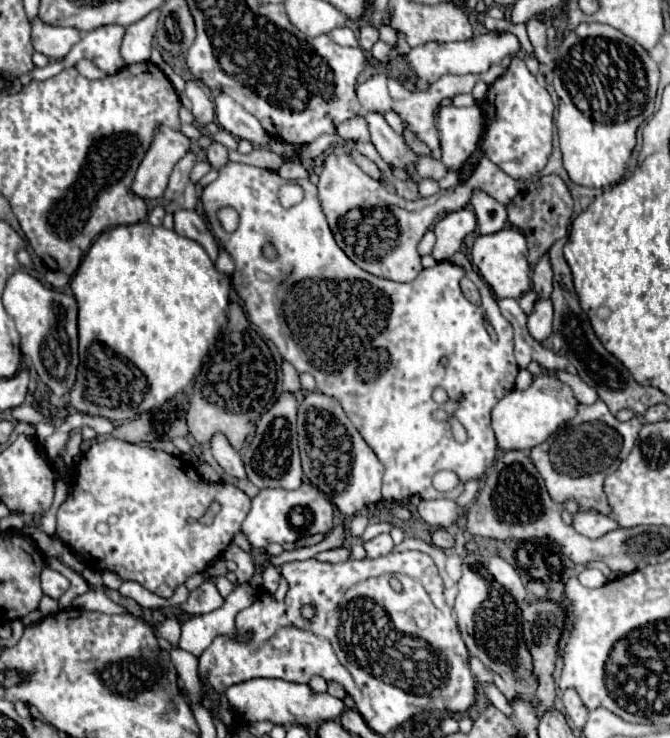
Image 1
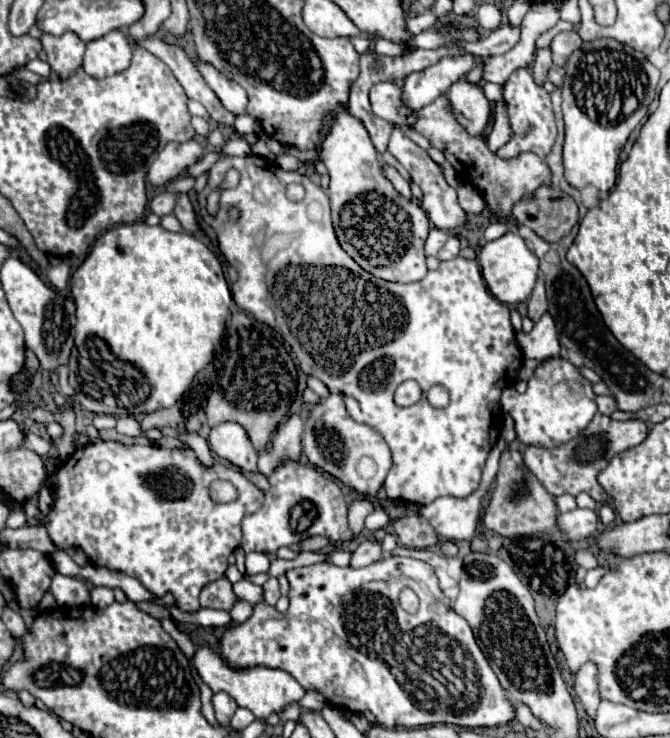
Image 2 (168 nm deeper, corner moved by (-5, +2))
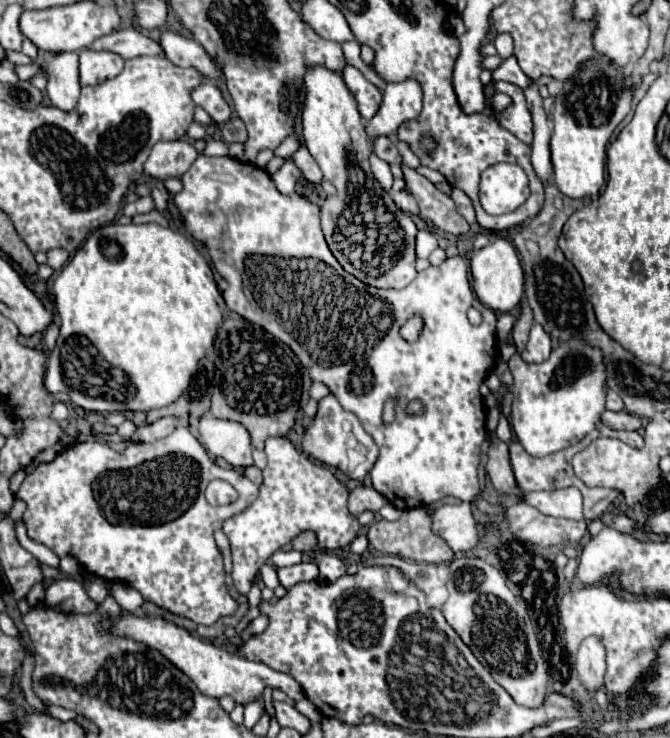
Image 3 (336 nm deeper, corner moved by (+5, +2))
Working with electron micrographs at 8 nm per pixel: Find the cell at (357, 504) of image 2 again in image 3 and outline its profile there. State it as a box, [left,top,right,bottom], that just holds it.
[348,486,388,514]

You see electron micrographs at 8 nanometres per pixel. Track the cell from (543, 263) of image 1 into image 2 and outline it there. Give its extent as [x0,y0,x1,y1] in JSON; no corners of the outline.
[528,278,548,322]

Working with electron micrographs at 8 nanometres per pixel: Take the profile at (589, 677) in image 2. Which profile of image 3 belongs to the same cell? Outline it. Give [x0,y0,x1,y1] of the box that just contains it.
[576,636,606,692]

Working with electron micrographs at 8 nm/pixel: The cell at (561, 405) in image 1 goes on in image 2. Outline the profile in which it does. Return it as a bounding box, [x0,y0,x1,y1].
[500,358,596,448]

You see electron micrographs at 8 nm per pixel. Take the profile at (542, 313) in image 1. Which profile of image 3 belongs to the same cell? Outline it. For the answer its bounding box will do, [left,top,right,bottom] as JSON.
[522,324,550,364]

